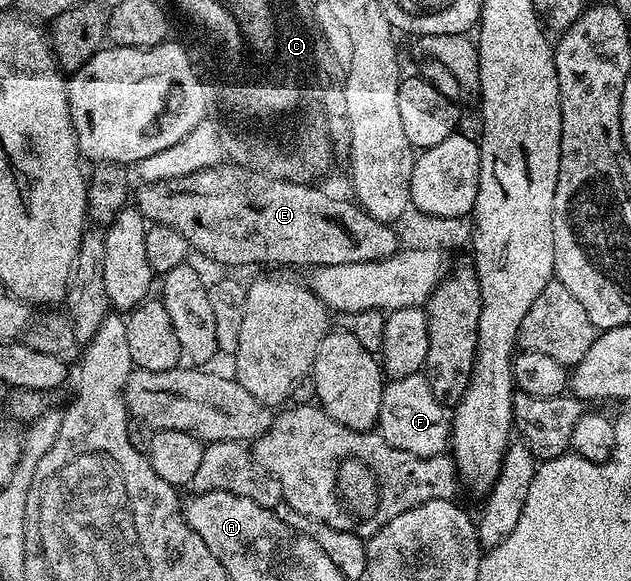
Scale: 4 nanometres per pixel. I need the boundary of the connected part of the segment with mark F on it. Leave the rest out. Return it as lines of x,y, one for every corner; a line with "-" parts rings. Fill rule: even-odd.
422,373
401,377
395,381
387,380
383,384
376,429
388,443
392,443
392,447
408,451
408,455
417,457
437,457
445,454
451,424
447,406
440,404
436,395
432,395
432,387
428,387
428,379

